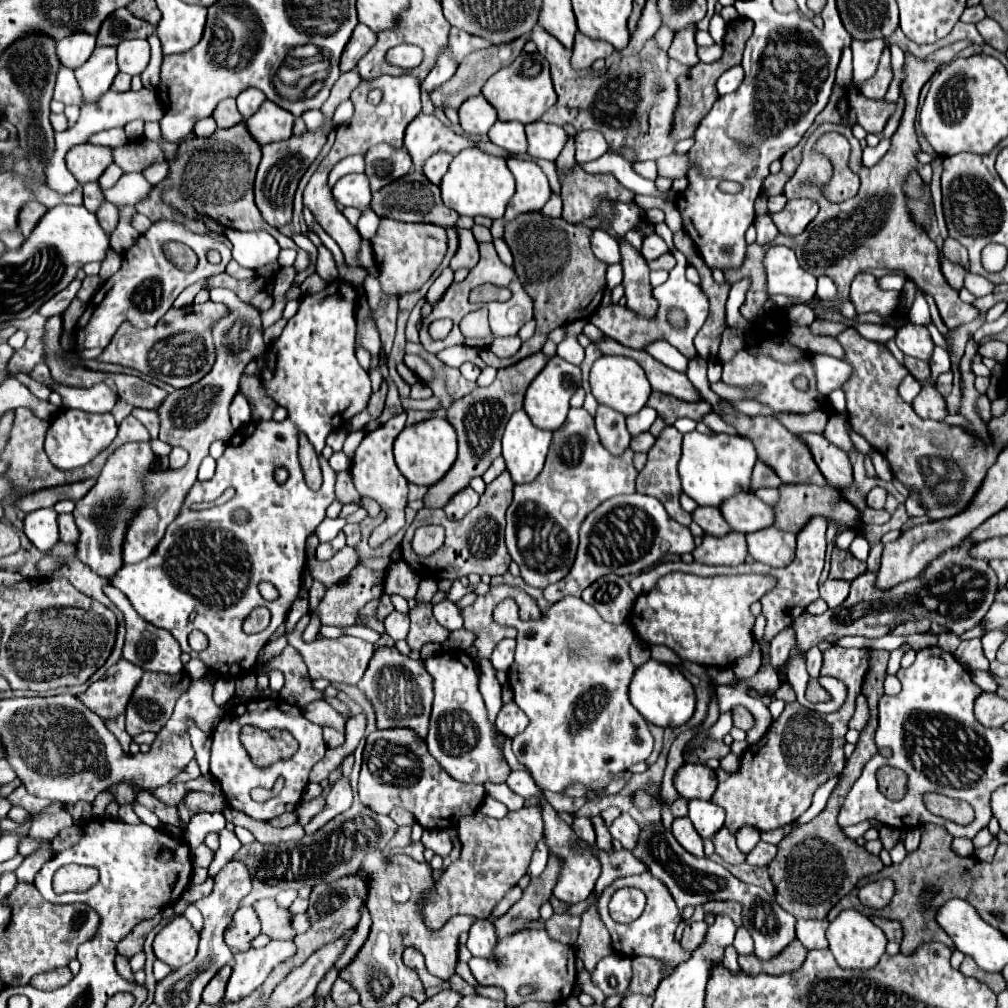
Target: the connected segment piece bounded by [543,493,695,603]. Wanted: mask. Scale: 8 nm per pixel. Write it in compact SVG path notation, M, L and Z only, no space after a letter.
M641 493L613 497L587 515L587 519L581 525L581 543L579 543L577 559L569 575L549 585L543 591L543 597L549 603L557 603L565 595L579 597L587 585L597 581L597 577L609 573L617 573L621 577L637 575L643 569L655 565L667 553L683 555L683 553L691 553L693 549L695 545L693 545L691 531L679 525L677 521L669 519L663 505L657 499Z

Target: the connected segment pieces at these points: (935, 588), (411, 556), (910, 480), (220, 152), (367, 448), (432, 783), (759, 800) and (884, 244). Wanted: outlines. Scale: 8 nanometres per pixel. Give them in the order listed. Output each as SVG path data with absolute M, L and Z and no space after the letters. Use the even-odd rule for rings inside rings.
M967 537L963 539L961 545L945 551L935 561L931 561L931 565L917 577L903 581L893 589L877 589L875 587L877 573L873 571L865 571L865 575L861 573L861 577L855 577L851 581L851 593L843 601L843 605L827 609L821 615L811 615L805 611L793 623L797 645L801 647L803 653L807 653L821 641L835 643L845 635L883 637L899 623L919 619L939 623L941 627L951 629L955 635L961 635L963 631L979 625L981 619L987 615L991 603L995 601L997 575L987 561L975 561L973 557L969 557L969 545L975 545L975 541L969 541Z
M503 471L495 481L491 481L485 489L485 493L481 495L479 505L469 511L461 521L449 521L443 513L443 509L421 509L415 517L415 521L409 525L403 541L401 541L401 553L403 559L415 569L415 573L421 579L433 579L433 581L441 581L441 579L449 579L455 581L459 577L477 573L477 575L505 575L511 563L511 557L507 553L505 547L505 511L511 505L513 499L513 481L511 475L507 471ZM423 525L443 525L445 527L445 543L441 549L437 549L433 555L429 557L419 557L413 549L411 549L411 541L413 541L413 533L417 527Z
M853 327L837 335L837 341L847 353L845 361L853 365L853 375L843 385L853 429L889 461L893 475L907 491L919 493L931 521L947 519L965 511L969 501L973 501L973 493L981 487L985 473L1001 453L995 441L983 443L963 427L949 425L947 429L947 423L921 419L909 403L901 401L897 385L907 375L907 369L883 343L861 337Z
M239 123L231 129L217 129L217 133L213 137L207 137L207 139L203 139L203 137L185 139L183 143L179 143L177 157L169 163L171 165L169 179L159 183L157 187L153 187L149 197L139 203L139 213L149 217L153 223L161 221L161 219L177 221L179 225L184 225L196 233L208 231L202 220L203 215L213 217L223 227L231 227L231 229L245 229L245 231L263 229L263 231L269 231L279 241L281 247L289 247L289 249L297 251L295 269L303 271L309 265L309 255L305 251L301 251L293 243L293 239L287 239L281 231L269 227L263 221L259 209L255 207L253 181L255 181L259 159L261 159L261 145L257 141L253 141L253 137L247 133L243 123ZM165 187L177 187L193 203L193 207L197 209L197 221L190 221L181 217L177 211L173 211L169 205L165 205L161 201L161 191Z
M402 412L389 419L385 425L367 433L363 437L361 445L357 447L357 451L353 455L351 469L349 469L349 473L353 477L353 485L359 491L359 495L377 501L381 505L381 509L387 513L387 519L369 537L371 547L379 547L383 541L393 537L401 527L405 527L405 505L407 505L407 493L409 493L407 485L409 483L405 481L405 477L401 477L401 471L397 469L397 465L393 461L393 441L405 428L406 420L407 413Z
M385 729L367 737L363 751L363 767L359 775L359 797L375 813L389 815L391 809L403 807L411 811L425 829L457 827L461 817L473 815L485 799L483 785L465 785L449 777L433 757L429 757L425 741L417 739L411 729Z
M831 647L823 653L821 675L835 677L845 683L847 699L837 713L817 713L793 703L775 719L759 743L757 753L747 747L741 755L741 765L733 773L717 769L717 791L711 801L725 809L725 827L737 833L741 827L755 827L759 831L773 831L797 821L811 805L813 793L831 777L841 775L845 767L843 745L847 723L853 717L855 697L861 693L863 677L869 669L869 649Z
M905 57L905 81L903 81L901 89L903 89L903 95L907 99L907 107L905 107L905 113L903 113L903 119L901 119L897 133L891 137L891 149L873 167L859 165L861 145L853 137L849 127L831 125L831 123L817 127L817 129L837 131L843 137L847 137L847 141L851 143L849 169L855 175L859 175L861 189L853 199L849 199L845 203L839 203L839 205L829 203L815 187L803 185L803 181L807 181L807 179L827 181L831 175L829 163L827 163L827 159L817 157L811 151L805 153L795 175L787 181L783 195L787 199L813 199L819 205L819 213L801 235L797 235L797 237L779 235L775 239L775 245L785 245L785 247L793 249L797 259L799 259L799 265L807 273L813 273L815 277L821 277L821 275L831 277L837 285L837 297L841 301L849 301L849 285L859 271L867 271L867 269L881 267L881 265L887 269L893 269L893 271L903 271L909 279L913 279L917 283L917 287L923 293L929 293L935 299L943 323L949 329L955 329L955 327L975 319L979 315L979 311L973 305L963 303L959 299L959 293L943 279L939 251L937 251L935 243L929 239L929 235L919 225L913 223L909 209L905 205L905 193L901 189L907 173L915 171L915 165L917 165L915 153L919 151L919 143L917 143L913 123L915 123L915 115L917 115L919 91L931 79L935 69L937 69L935 61L921 61L915 57Z

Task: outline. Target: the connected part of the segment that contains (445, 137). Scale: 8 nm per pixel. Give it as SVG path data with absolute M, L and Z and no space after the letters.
M419 113L407 125L403 145L409 149L413 167L417 171L421 171L423 163L437 151L457 155L459 151L463 151L467 147L477 147L477 143L469 141L469 137L453 133L435 115L425 115L425 113Z

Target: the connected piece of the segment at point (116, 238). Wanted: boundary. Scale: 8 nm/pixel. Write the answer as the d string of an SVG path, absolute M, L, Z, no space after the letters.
M119 207L119 225L111 235L111 247L117 253L127 251L133 245L133 241L139 239L139 233L129 225L131 215L135 215L135 213L137 213L135 207Z

